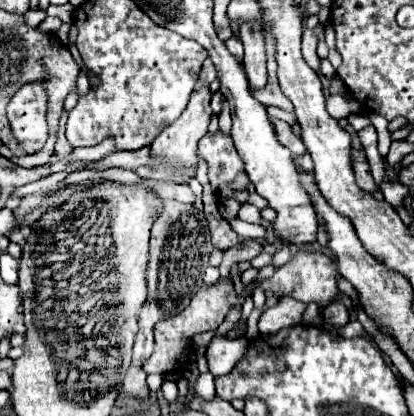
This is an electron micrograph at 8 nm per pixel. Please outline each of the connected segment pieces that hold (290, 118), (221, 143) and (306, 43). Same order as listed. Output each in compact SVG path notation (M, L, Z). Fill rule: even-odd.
M274 106L266 107L266 109L270 118L278 118L287 122L290 125L293 125L297 121L294 113L285 111L281 108Z
M222 130L214 134L208 132L198 144L198 154L208 164L208 180L214 194L218 194L220 198L234 198L244 204L248 200L248 190L232 188L234 178L244 172L244 162L234 148L232 136L224 134Z
M304 29L302 35L302 56L306 60L306 64L310 64L316 72L320 70L320 58L317 54L318 39L316 29Z

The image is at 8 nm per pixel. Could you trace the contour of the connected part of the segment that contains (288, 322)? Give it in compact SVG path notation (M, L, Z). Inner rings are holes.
M280 298L280 302L274 308L266 308L258 320L258 330L262 336L272 336L274 332L280 332L282 328L298 326L302 322L302 312L306 304L294 300L294 298Z

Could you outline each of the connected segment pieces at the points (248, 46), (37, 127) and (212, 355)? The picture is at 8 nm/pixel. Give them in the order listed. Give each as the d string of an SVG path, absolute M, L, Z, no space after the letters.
M260 20L244 22L240 26L240 40L244 44L244 70L246 70L250 88L262 90L268 78L266 78L266 50L264 50Z
M34 82L22 86L8 104L8 120L26 152L38 152L46 142L46 92Z
M214 338L206 350L206 358L208 358L208 368L214 376L222 376L228 374L238 360L242 360L242 356L248 350L248 340L246 338Z

